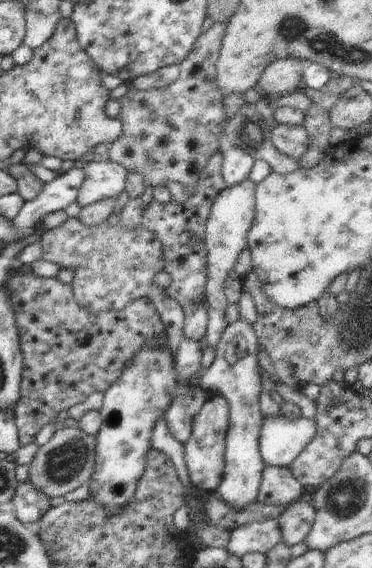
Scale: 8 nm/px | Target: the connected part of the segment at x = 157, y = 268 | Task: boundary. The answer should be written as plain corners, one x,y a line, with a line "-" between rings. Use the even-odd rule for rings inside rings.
68,218
60,227
41,234
38,240
42,245
41,259
56,263
62,270
74,271
73,299
78,305
88,307
92,313
120,311
132,301
148,297
160,315
167,333
168,347
172,349
172,357
175,357
184,338
185,311
183,305
154,283
154,277
164,270
164,255
162,243
152,231
141,225
130,231
120,222
116,225
102,222
96,227
86,227
80,219

